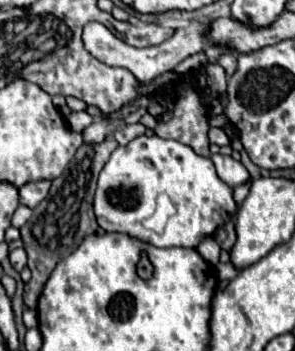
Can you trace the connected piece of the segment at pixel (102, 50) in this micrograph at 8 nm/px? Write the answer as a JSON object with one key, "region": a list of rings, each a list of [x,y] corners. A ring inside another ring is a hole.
{"region":[[[205,19],[205,21],[191,21],[189,27],[177,29],[177,31],[173,33],[173,37],[167,39],[165,43],[155,45],[155,47],[145,47],[145,49],[135,49],[135,47],[127,45],[125,41],[121,41],[119,37],[115,37],[115,35],[113,35],[105,25],[101,25],[101,23],[87,23],[87,25],[83,27],[81,39],[83,39],[85,49],[87,49],[95,59],[99,59],[101,63],[113,65],[113,67],[125,67],[125,69],[129,69],[129,71],[135,75],[135,79],[137,79],[139,85],[151,85],[153,79],[157,79],[157,77],[161,77],[163,73],[171,71],[171,69],[177,67],[183,59],[187,59],[187,57],[199,53],[199,51],[207,45],[207,41],[205,41],[205,37],[203,37],[203,31],[205,31],[207,27],[209,27],[209,19]]]}

